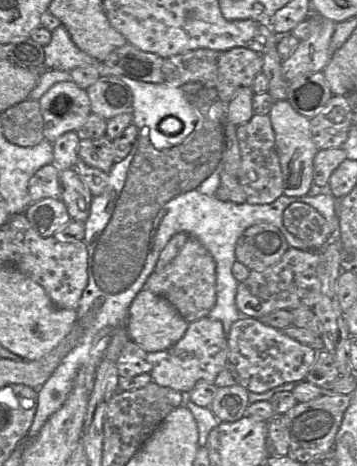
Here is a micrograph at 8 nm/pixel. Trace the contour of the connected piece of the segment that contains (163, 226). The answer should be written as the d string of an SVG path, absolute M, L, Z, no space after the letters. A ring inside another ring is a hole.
M62 17L58 22L56 22L55 24L52 24L52 25L53 25L53 30L52 30L51 36L48 39L44 40L45 41L45 57L43 59L43 64L45 65L45 67L47 69L65 69L66 71L69 71L69 74L70 74L70 69L73 66L80 64L80 63L89 63L89 64L96 64L100 75L116 76L125 85L127 85L128 88L131 90L131 93L132 93L132 116L133 116L132 123L137 127L138 130L137 130L137 136L136 136L135 142L134 142L132 149L129 152L129 154L124 159L116 162L113 165L113 167L111 168L111 170L109 171L108 184L107 184L104 192L99 196L92 197L90 214L89 214L87 220L85 221L85 237L83 240L83 242L85 243L85 245L87 247L87 251L88 251L88 284L83 291L83 294L82 294L82 297L79 301L79 306L77 309L78 321L79 321L80 325L83 326L83 329L84 329L83 335L80 338L78 344L63 358L63 360L58 365L58 367L54 370L54 372L52 373L50 378L45 382L45 384L38 391L37 410L35 412L33 423L29 429L29 432L28 432L27 441L29 441L29 440L33 439L35 436L37 436L39 431L43 427L43 425L49 419L49 417L62 407L67 396L70 394L70 392L72 391L72 389L74 387L75 378L77 376L78 371L81 368L88 368L90 370L91 374L96 374L96 370L97 370L99 364L101 363L101 361L104 357L105 351L106 351L106 349L110 343L110 340L112 338L114 330L119 326L126 325L126 322L127 322L127 319L129 316L129 308L130 308L133 300L135 299L136 295L140 292L140 290L145 288L145 284L146 284L147 279L155 271L155 267L156 267L158 258L159 258L162 250L164 249L164 247L166 246L166 244L168 243L168 241L172 238L172 236L174 234L179 233L179 232L185 232L190 237L194 237L194 238L198 239L208 249L208 251L213 256L213 258L216 262L216 302L215 302L213 308L210 310L208 317L220 320L222 322L222 325L223 325L224 333L226 334L226 336L228 336L232 324L236 320L243 317L243 313L238 309L238 307L236 305L236 292L237 292L238 281L236 280L236 278L234 277L234 275L232 273L232 267L233 267L233 264L236 260L236 255L235 255L236 242L237 242L238 238L240 237L240 235L248 227L250 227L254 224L257 224L257 223L261 223L261 222L270 223L270 224L276 226L283 233L285 239L287 240L289 247L293 247L293 248L297 248L297 249L301 249L301 250L309 250L307 245L301 239L294 236L286 228L286 226L283 223L283 211L285 210L285 208L291 203L302 202L302 203L306 203L306 204L309 204L312 207L314 207L326 219L326 221L328 222L328 224L331 227L331 233L329 236L329 241L339 241L339 233L340 233L339 218L337 216L336 209L335 209L335 197L333 195L330 195L330 194L319 194L316 196L300 196L300 197L286 196L286 195L282 194L275 201L273 201L272 203L269 203L269 204L249 204L247 202L242 203L242 204L237 204L237 203L233 203L229 200L228 201L221 201L221 200L216 198L215 191L216 191L217 187L219 185L221 185L220 174L224 170L224 153L225 153L225 147L226 147L226 137L225 137L226 104L222 100L220 100L218 93L214 87L207 87L206 85L199 83L199 82L186 83L186 84L183 84L180 86L168 86L168 85L163 84L163 83L148 83L148 82L143 82L143 81L131 79L129 77L126 77L124 75L117 73L112 68L108 67L104 63L104 60L98 60L98 59L94 58L93 56L91 56L78 42L78 40L76 39L76 37L75 37L75 35L71 29L69 22L66 19L64 19ZM168 116L173 116L173 117L177 118L178 120L180 120L180 122L183 125L181 132L175 136L166 136L158 130L158 125L161 122L161 120L163 120L165 117L168 117ZM97 299L103 299L104 302L103 302L103 305L98 310L94 310L94 301Z

